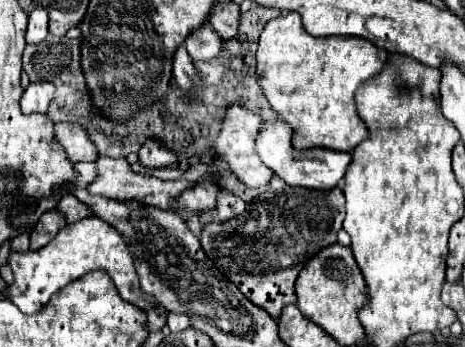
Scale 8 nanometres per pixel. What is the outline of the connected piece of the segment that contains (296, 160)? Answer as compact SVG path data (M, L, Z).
M280 119L264 121L260 135L258 135L258 155L260 155L262 163L268 165L288 185L306 187L306 189L322 189L322 191L330 191L330 189L338 187L342 177L346 175L348 163L352 163L352 153L332 151L332 149L324 149L324 147L296 151L292 147L292 127L288 127Z

